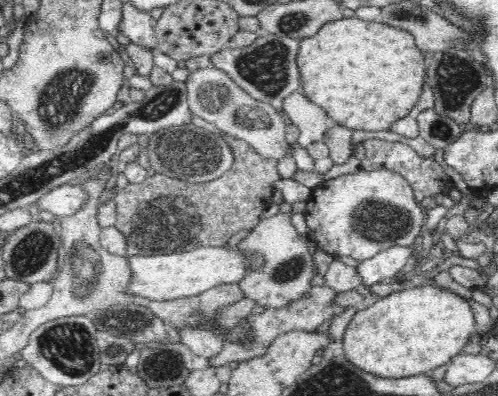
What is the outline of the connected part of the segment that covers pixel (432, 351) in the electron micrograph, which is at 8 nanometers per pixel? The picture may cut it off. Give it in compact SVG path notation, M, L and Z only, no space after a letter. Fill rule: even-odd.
M434 284L412 286L377 298L366 310L358 309L343 337L344 350L348 362L360 371L389 379L416 376L449 365L477 332L475 322L464 297Z

